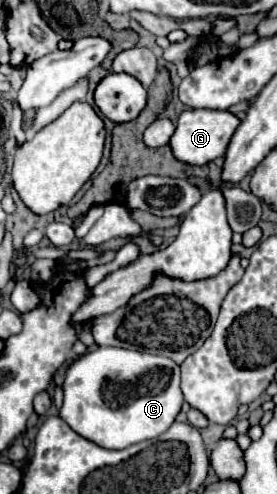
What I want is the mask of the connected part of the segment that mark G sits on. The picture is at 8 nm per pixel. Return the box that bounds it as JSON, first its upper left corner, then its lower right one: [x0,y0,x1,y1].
[169,110,239,166]

